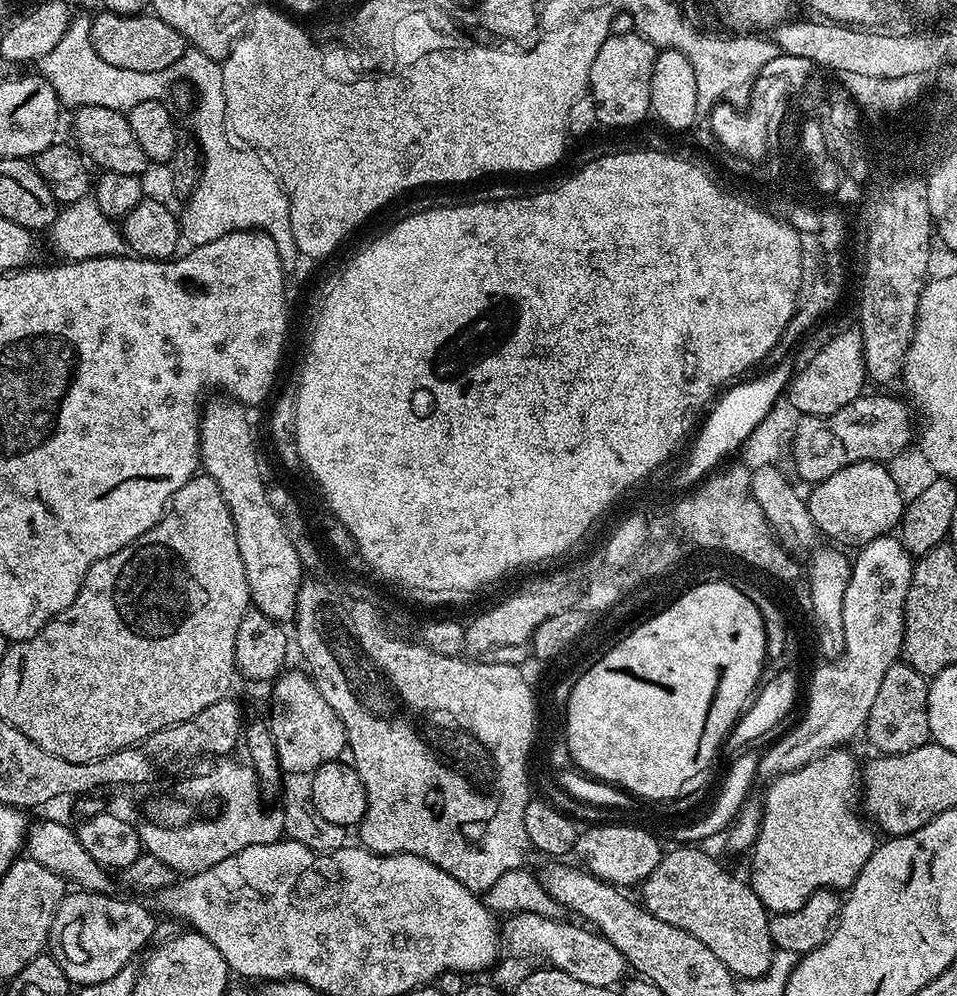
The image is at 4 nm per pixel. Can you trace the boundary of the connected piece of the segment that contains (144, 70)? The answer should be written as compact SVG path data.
M107 10L101 13L91 19L89 44L110 66L144 75L162 74L172 67L188 48L184 36L154 14L122 16Z

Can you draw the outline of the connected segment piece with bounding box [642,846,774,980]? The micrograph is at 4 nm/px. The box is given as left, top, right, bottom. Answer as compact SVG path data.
M676 846L663 853L658 866L642 881L644 900L642 906L650 914L662 918L662 922L670 922L670 926L678 926L678 930L686 930L698 938L721 962L732 971L733 977L757 980L764 977L772 966L774 945L770 938L768 921L770 913L764 904L754 894L751 883L740 876L723 872L700 846Z

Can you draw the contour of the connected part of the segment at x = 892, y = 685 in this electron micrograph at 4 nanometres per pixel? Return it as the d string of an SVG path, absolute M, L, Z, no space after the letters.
M897 662L886 670L882 686L878 686L878 698L870 706L866 736L880 754L909 752L929 743L928 730L928 685L929 681L919 672L903 662Z

